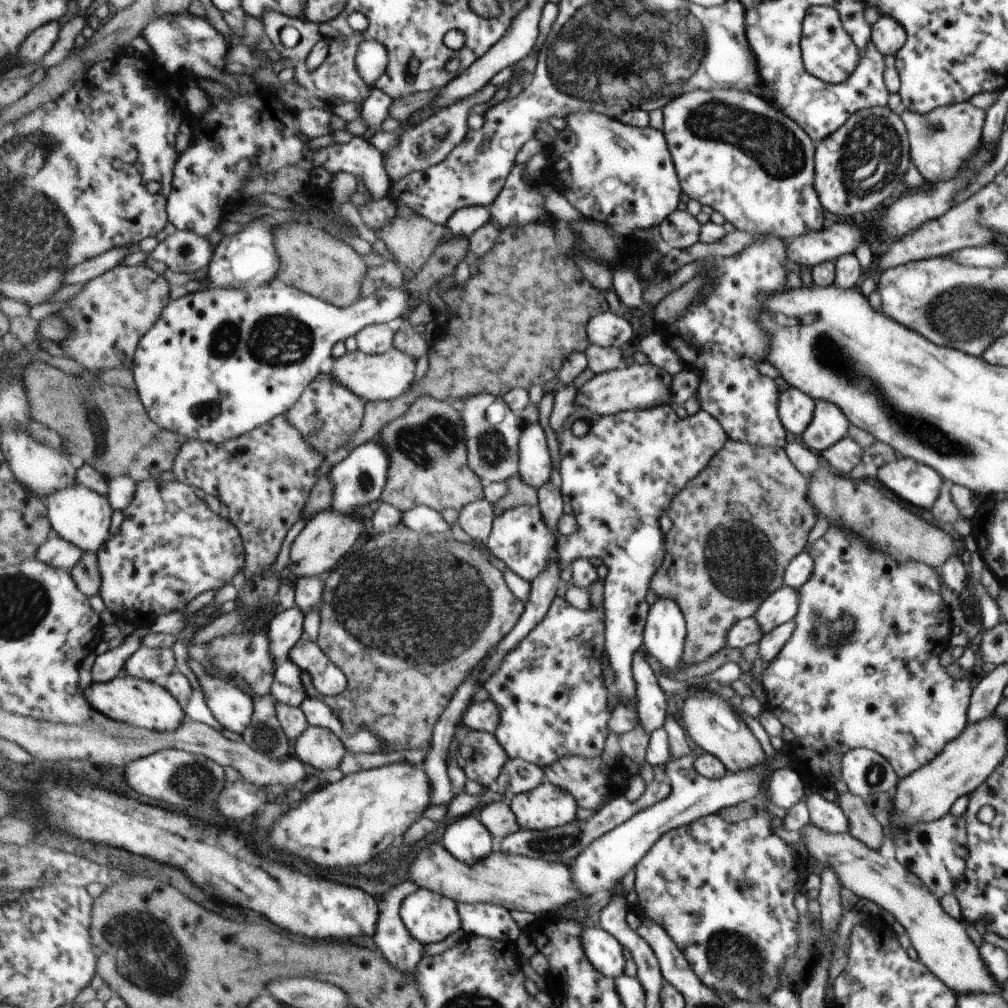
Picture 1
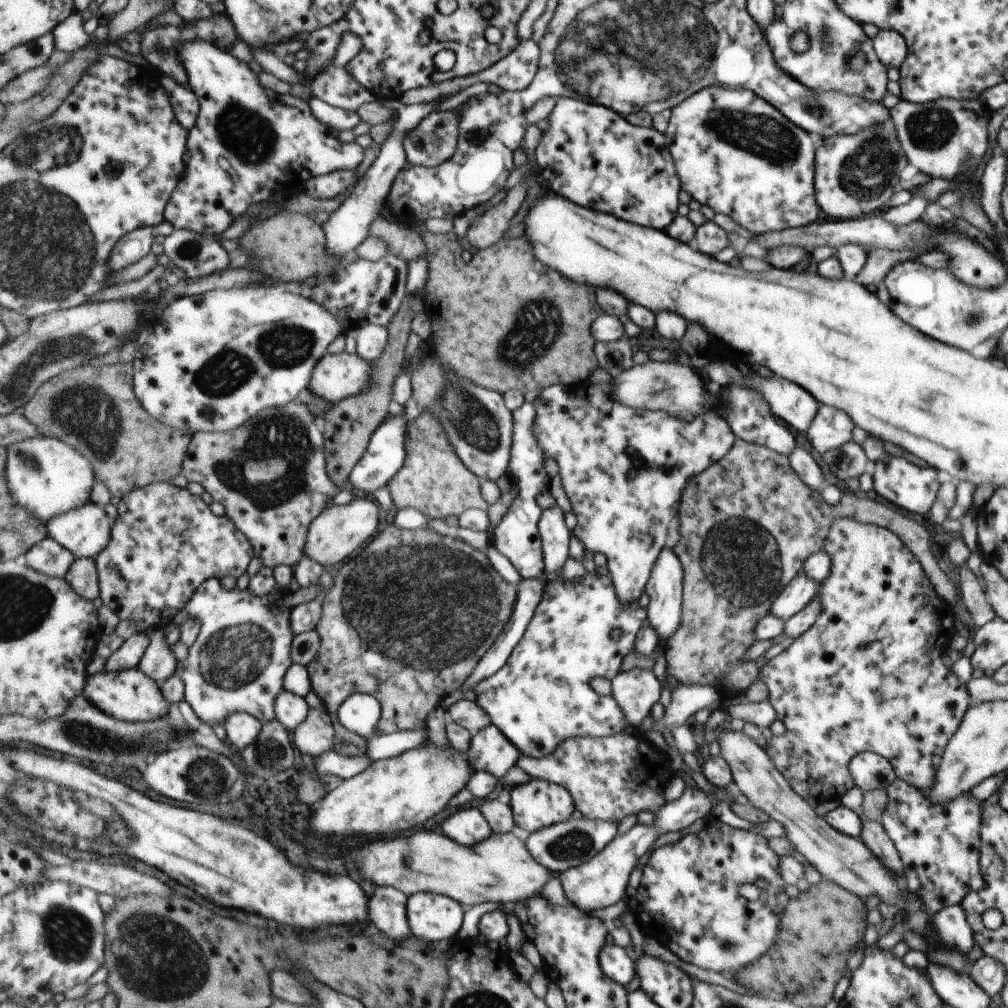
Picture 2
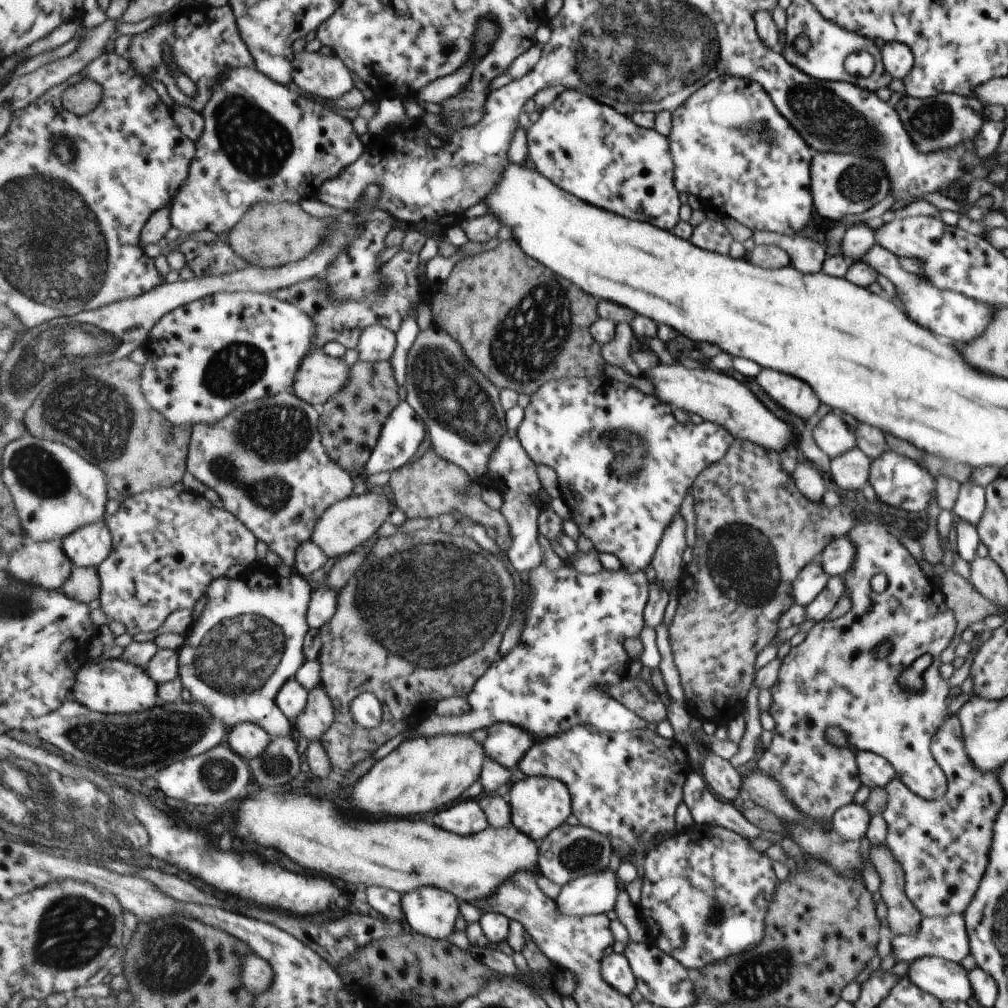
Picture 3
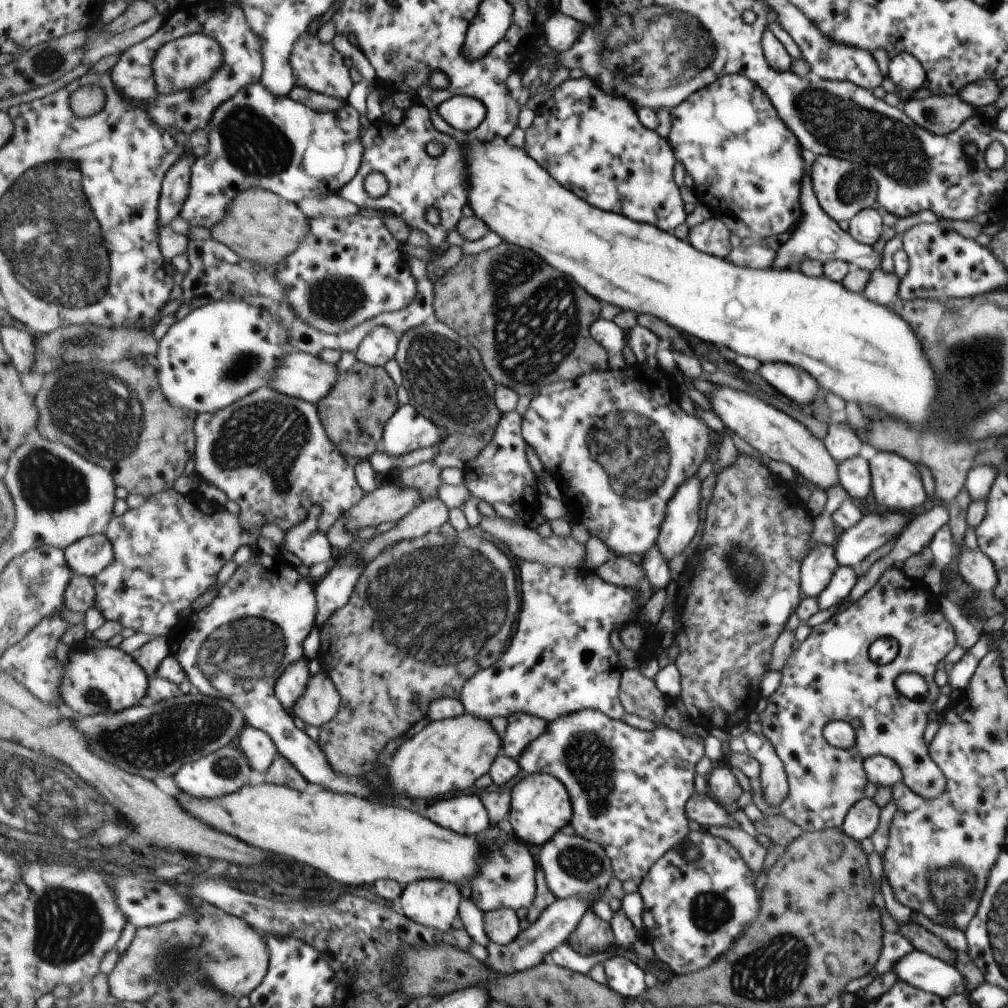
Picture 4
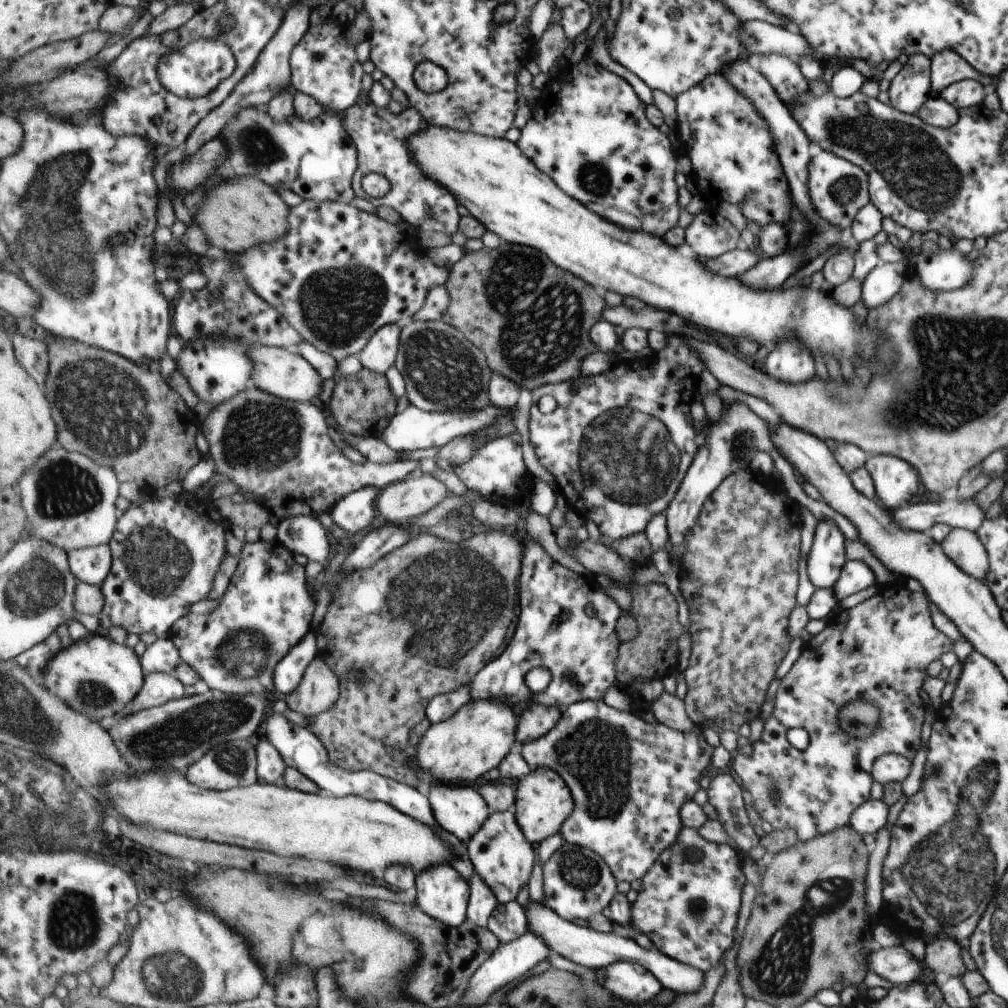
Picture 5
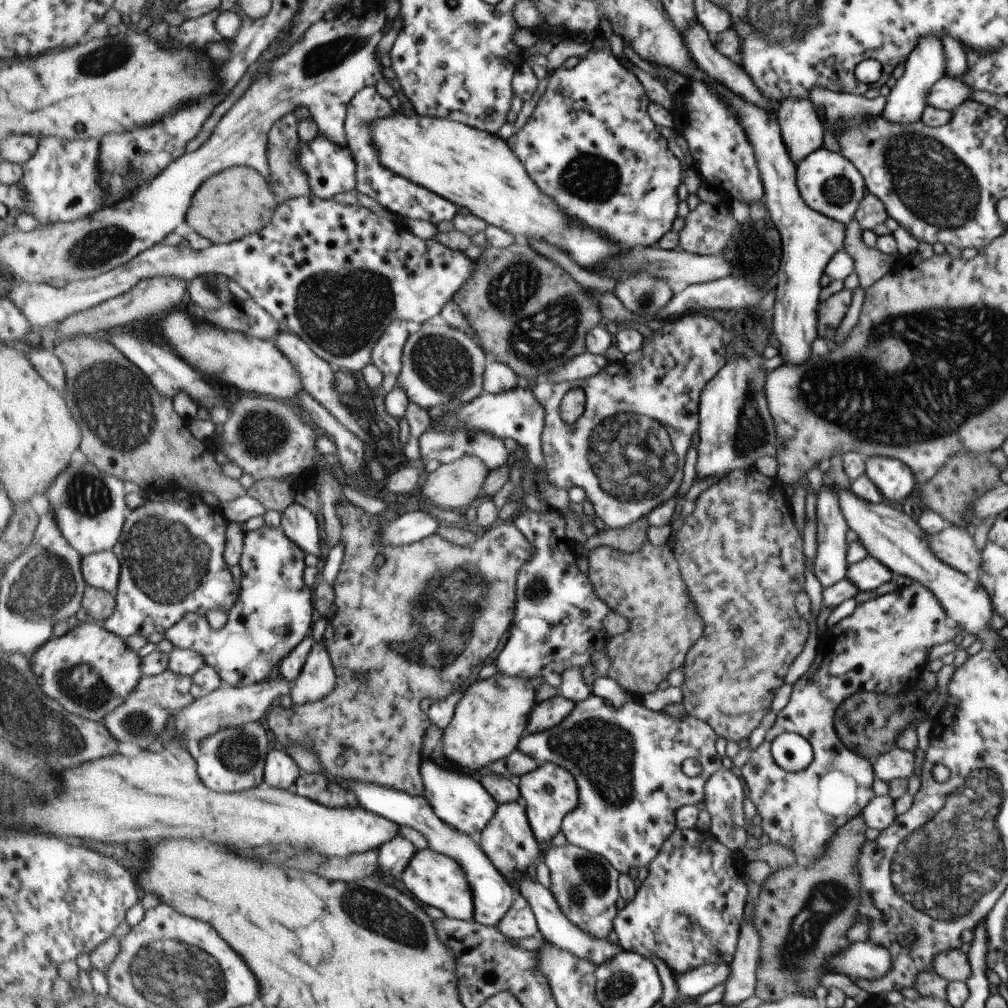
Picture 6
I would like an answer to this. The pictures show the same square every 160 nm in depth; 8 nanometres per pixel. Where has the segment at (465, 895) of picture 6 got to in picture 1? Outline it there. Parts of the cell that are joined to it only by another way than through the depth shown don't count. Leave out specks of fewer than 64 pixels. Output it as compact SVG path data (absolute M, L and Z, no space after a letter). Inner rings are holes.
M420 888L417 892L410 894L403 901L400 913L413 938L424 945L431 944L431 942L433 944L441 942L441 940L445 940L447 936L451 936L453 932L462 928L462 918L456 900L431 889Z

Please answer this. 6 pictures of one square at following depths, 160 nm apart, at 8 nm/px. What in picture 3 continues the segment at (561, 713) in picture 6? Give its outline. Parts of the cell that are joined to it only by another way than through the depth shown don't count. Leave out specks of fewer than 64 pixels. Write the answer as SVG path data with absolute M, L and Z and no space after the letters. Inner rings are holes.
M503 723L488 729L483 744L489 758L514 771L521 760L528 755L535 741L527 730Z

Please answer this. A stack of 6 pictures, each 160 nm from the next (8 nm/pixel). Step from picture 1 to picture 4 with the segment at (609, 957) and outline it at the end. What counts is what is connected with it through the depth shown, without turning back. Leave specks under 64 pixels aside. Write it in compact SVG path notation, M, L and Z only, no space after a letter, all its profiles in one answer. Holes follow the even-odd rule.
M615 955L603 962L608 986L629 999L645 990L643 969L627 957Z

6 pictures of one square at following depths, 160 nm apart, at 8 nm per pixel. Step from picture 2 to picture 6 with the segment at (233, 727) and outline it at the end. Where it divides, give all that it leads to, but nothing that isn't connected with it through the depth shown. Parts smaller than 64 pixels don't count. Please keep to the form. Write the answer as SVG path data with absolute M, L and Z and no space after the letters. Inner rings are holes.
M273 749L268 754L264 780L273 788L291 788L302 775L300 764L285 750Z

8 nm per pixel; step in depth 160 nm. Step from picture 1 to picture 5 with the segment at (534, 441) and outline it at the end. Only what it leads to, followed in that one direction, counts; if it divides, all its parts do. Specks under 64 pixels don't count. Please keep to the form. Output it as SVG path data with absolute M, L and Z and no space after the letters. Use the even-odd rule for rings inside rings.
M499 437L489 441L479 447L467 462L452 466L457 476L465 482L469 489L479 491L480 499L489 500L503 507L514 508L522 504L521 500L526 493L530 499L530 509L522 516L528 519L530 512L535 512L533 510L533 488L535 488L537 477L527 472L527 466L523 460L523 448L515 444L511 438Z

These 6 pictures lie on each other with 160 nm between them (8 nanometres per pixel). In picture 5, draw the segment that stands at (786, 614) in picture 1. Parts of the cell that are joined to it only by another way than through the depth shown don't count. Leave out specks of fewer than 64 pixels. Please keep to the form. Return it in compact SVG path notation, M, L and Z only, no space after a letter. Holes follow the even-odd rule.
M831 519L817 521L805 561L807 578L815 589L831 589L839 578L847 562L843 542L839 527Z

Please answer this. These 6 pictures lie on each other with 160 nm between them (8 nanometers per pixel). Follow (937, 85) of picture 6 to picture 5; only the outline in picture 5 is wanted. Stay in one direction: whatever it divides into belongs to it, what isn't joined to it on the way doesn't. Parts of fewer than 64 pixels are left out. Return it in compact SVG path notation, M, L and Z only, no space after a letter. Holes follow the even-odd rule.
M965 79L946 86L936 95L959 110L980 105L988 90L980 82Z

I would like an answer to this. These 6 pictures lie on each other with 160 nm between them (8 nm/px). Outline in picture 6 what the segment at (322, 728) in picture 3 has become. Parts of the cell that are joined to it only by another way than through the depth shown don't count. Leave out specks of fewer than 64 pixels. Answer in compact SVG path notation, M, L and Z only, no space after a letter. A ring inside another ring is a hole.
M315 643L299 678L293 683L290 694L293 703L307 704L325 698L335 690L337 673L326 644Z

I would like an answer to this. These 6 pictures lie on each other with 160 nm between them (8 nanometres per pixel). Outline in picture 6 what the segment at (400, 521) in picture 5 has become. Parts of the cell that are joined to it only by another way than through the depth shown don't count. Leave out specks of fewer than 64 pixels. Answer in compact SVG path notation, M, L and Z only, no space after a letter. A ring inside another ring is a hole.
M467 455L455 462L442 464L435 472L429 473L419 490L425 496L425 501L439 508L462 512L484 499L482 490L489 475L489 467L482 458Z

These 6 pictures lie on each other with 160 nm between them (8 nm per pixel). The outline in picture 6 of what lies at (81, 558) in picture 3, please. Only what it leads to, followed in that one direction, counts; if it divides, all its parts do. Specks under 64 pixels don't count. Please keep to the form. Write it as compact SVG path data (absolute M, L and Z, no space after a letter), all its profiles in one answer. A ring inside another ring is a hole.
M103 551L84 556L82 572L87 585L116 594L121 578L121 561L116 552Z

